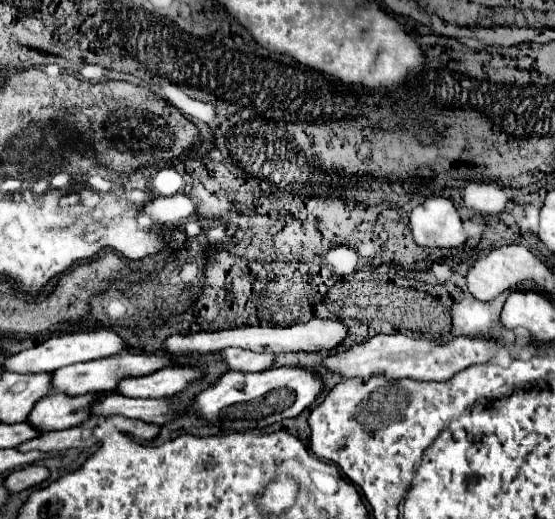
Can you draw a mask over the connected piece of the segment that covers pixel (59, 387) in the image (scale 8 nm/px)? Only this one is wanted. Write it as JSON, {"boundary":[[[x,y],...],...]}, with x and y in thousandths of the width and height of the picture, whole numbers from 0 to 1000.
{"boundary":[[[213,680],[205,688],[191,692],[169,692],[155,699],[133,699],[123,707],[108,707],[94,719],[94,753],[141,765],[155,757],[184,757],[184,753],[205,753],[205,738],[213,738],[213,726],[223,726],[227,719],[252,723],[252,719],[277,719],[277,711],[292,711],[299,703],[321,703],[317,696],[303,688],[285,688],[285,684],[238,684],[238,680]]]}

